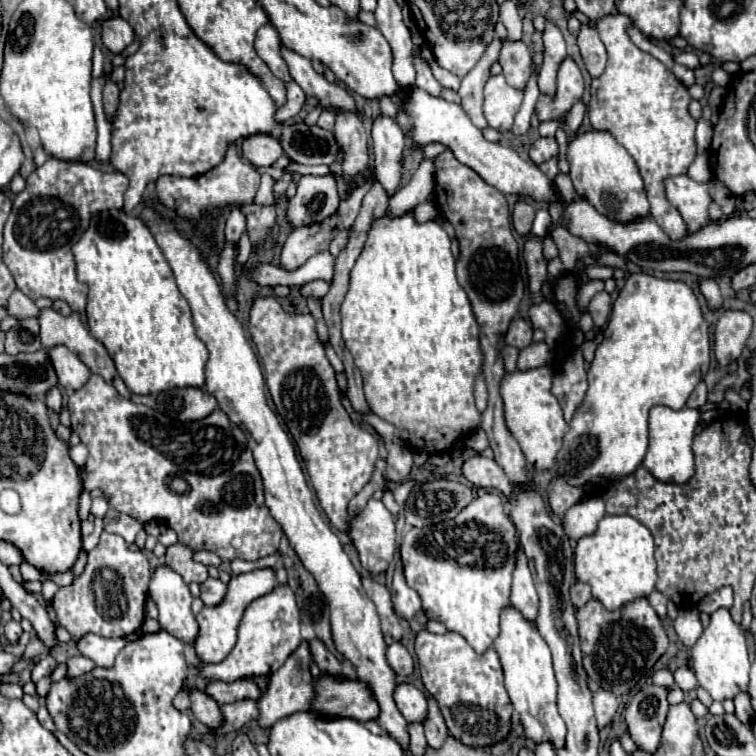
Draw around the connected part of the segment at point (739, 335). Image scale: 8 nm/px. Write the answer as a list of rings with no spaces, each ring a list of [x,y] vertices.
[[[727,310],[715,326],[715,358],[721,366],[735,362],[751,334],[751,316]]]

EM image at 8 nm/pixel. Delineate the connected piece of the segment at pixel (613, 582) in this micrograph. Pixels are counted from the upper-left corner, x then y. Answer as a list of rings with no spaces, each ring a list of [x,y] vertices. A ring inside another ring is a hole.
[[[605,516],[593,536],[585,536],[575,548],[575,576],[591,586],[593,598],[607,610],[617,610],[627,602],[647,598],[657,582],[655,542],[651,532],[633,516]]]

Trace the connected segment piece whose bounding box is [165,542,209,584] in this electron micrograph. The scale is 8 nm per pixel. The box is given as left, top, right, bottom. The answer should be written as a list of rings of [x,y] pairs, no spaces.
[[[179,542],[167,548],[165,558],[167,558],[167,566],[171,570],[175,570],[187,584],[189,582],[201,584],[209,576],[207,574],[207,566],[203,566],[203,564],[199,564],[199,562],[193,560],[193,550],[187,548],[187,546],[183,546],[183,544],[179,544]]]

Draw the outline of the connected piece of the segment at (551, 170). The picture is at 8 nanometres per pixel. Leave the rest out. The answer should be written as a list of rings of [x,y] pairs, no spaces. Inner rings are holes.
[[[551,158],[551,160],[547,160],[547,162],[543,162],[541,166],[541,172],[547,176],[547,178],[551,178],[551,184],[553,184],[553,190],[555,190],[555,194],[559,196],[559,188],[555,186],[555,182],[553,182],[553,178],[559,174],[559,170],[557,170],[557,158]]]

